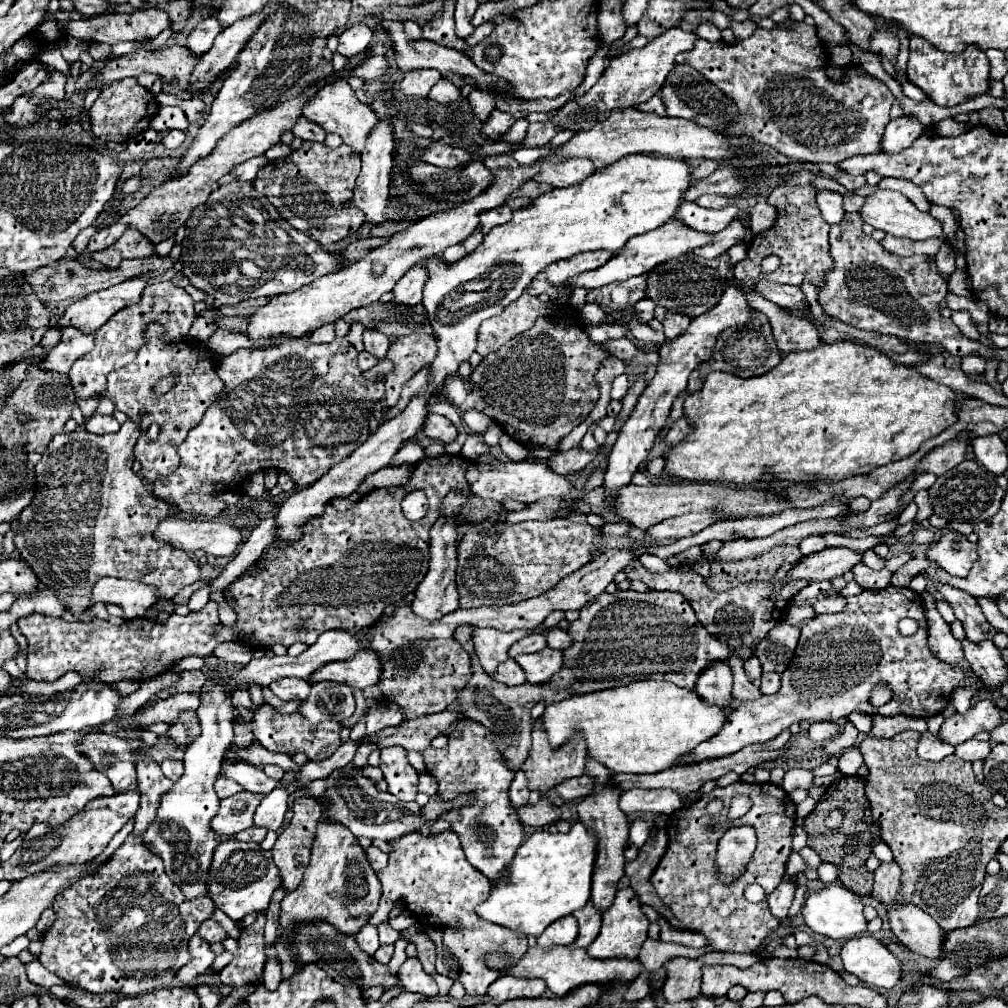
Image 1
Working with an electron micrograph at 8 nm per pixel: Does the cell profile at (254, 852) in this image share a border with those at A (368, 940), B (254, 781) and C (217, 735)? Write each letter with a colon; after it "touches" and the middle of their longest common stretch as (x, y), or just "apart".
A: apart
B: apart
C: touches (209, 867)

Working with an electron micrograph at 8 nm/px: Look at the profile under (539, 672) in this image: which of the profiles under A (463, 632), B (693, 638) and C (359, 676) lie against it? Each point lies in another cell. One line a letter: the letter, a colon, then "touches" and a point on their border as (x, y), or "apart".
A: apart
B: touches (557, 671)
C: apart

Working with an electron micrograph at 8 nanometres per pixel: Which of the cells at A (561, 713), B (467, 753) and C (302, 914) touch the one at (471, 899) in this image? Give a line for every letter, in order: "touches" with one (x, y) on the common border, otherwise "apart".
A: apart
B: touches (466, 856)
C: touches (380, 896)

